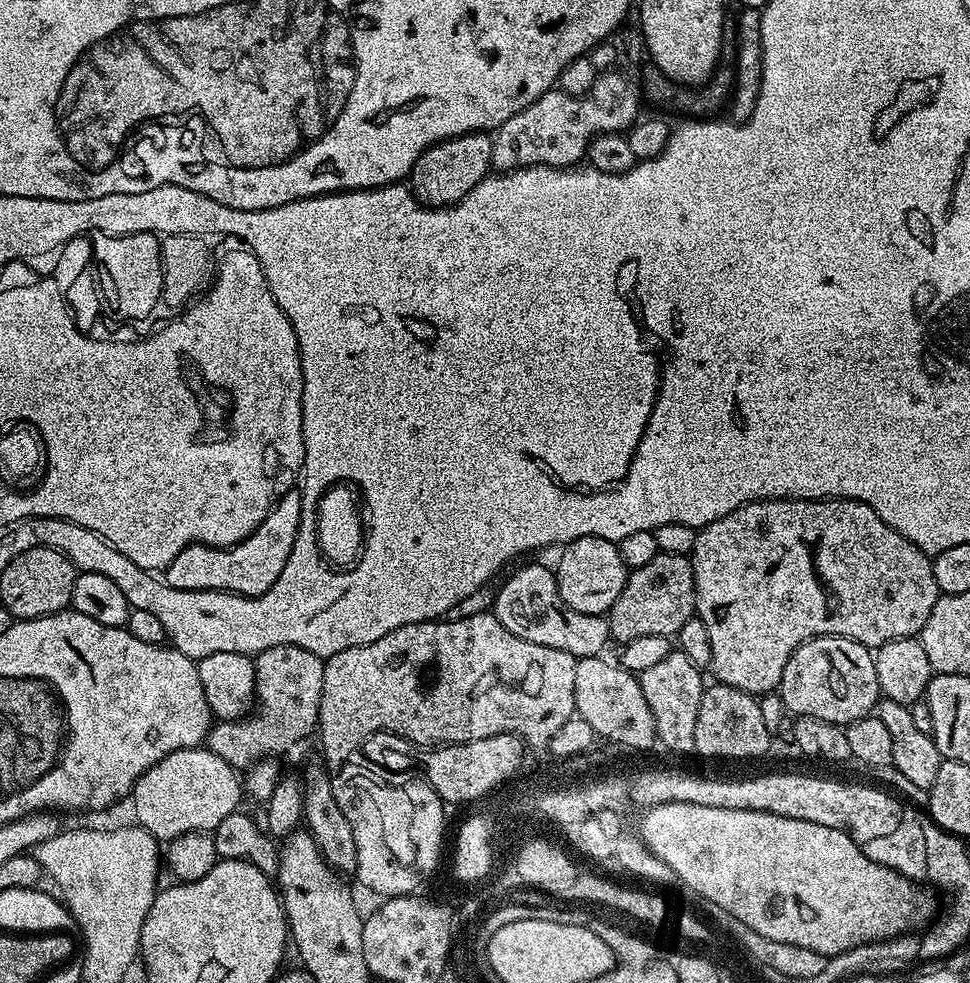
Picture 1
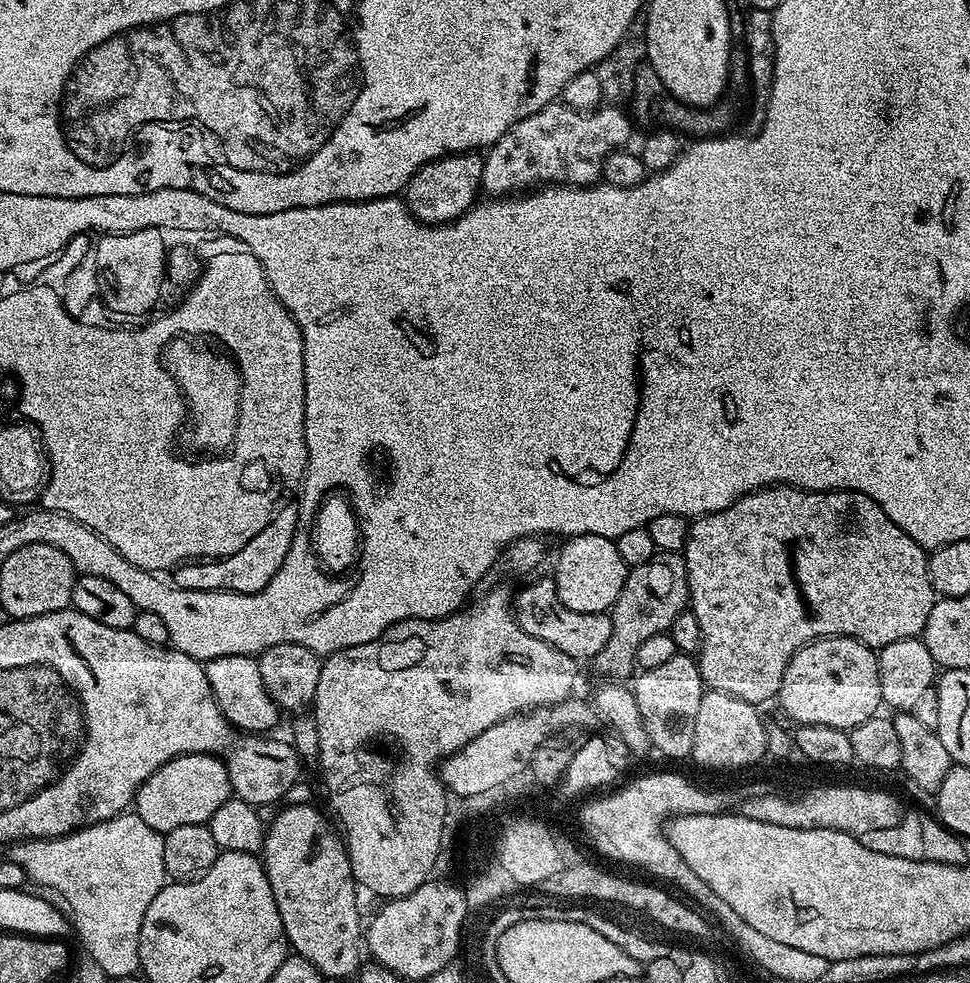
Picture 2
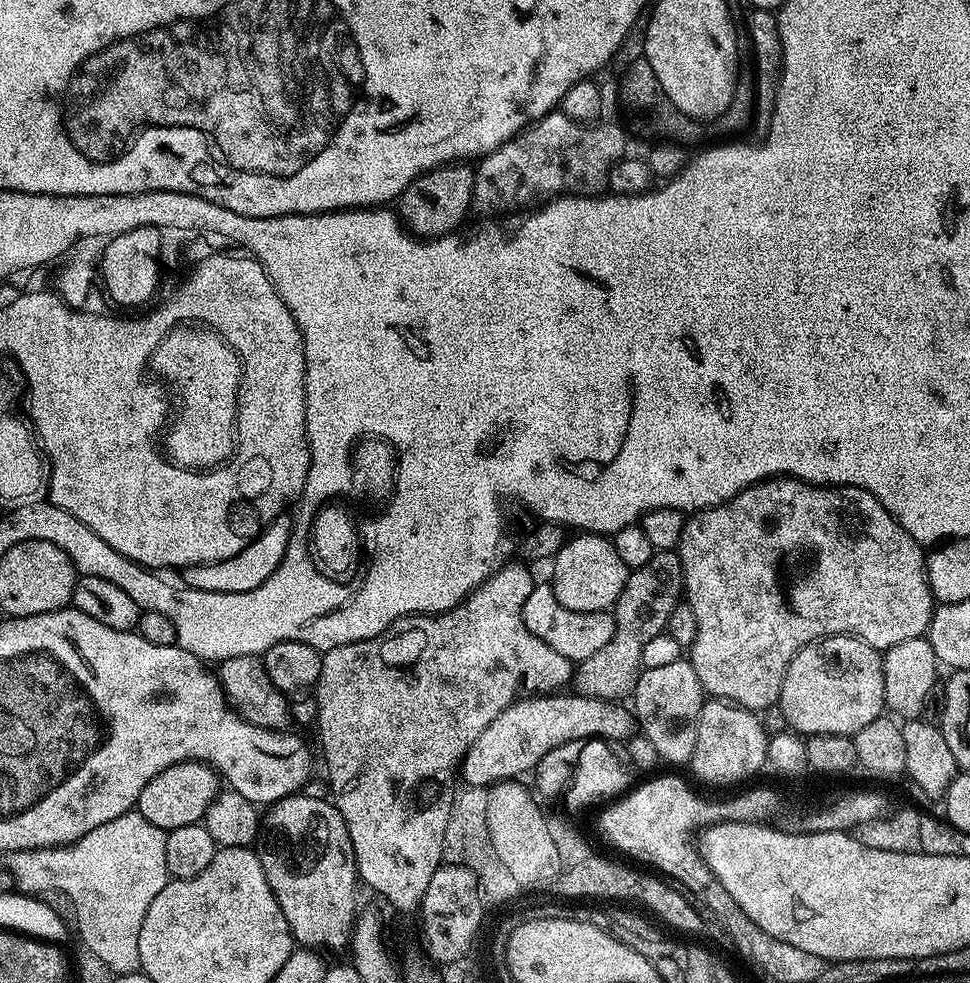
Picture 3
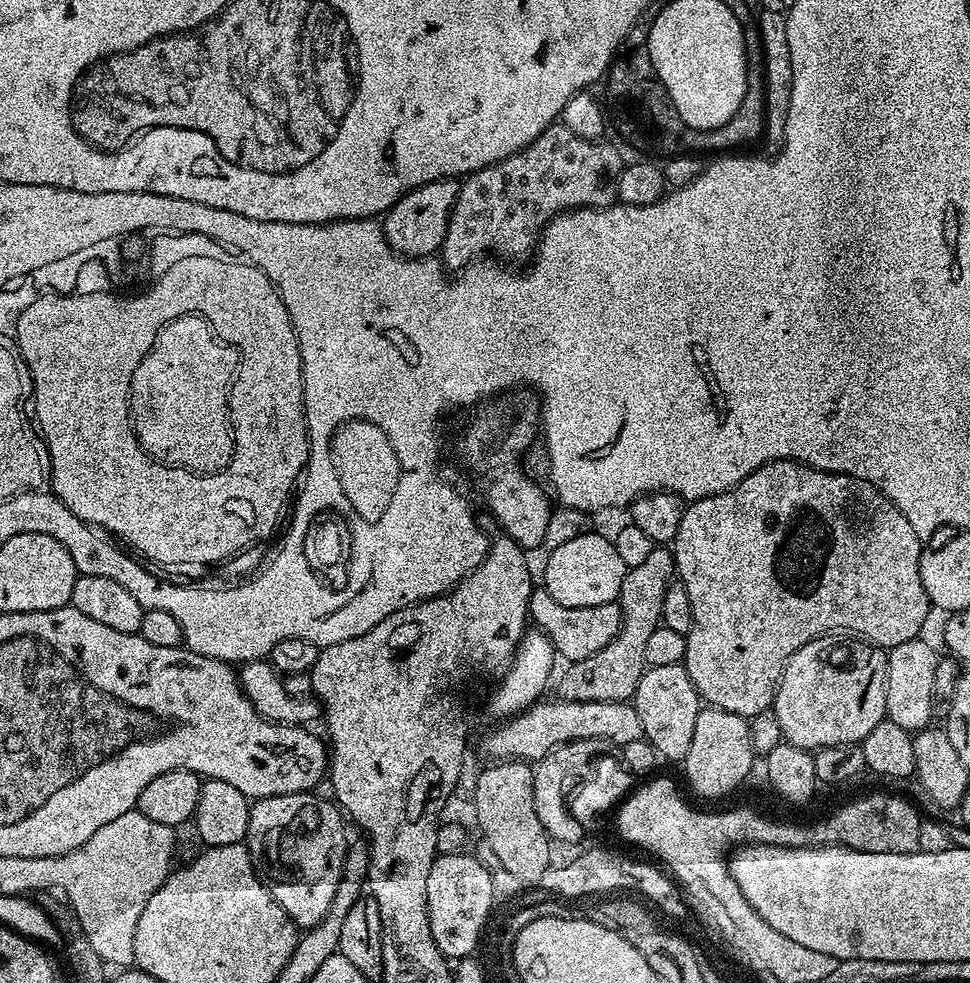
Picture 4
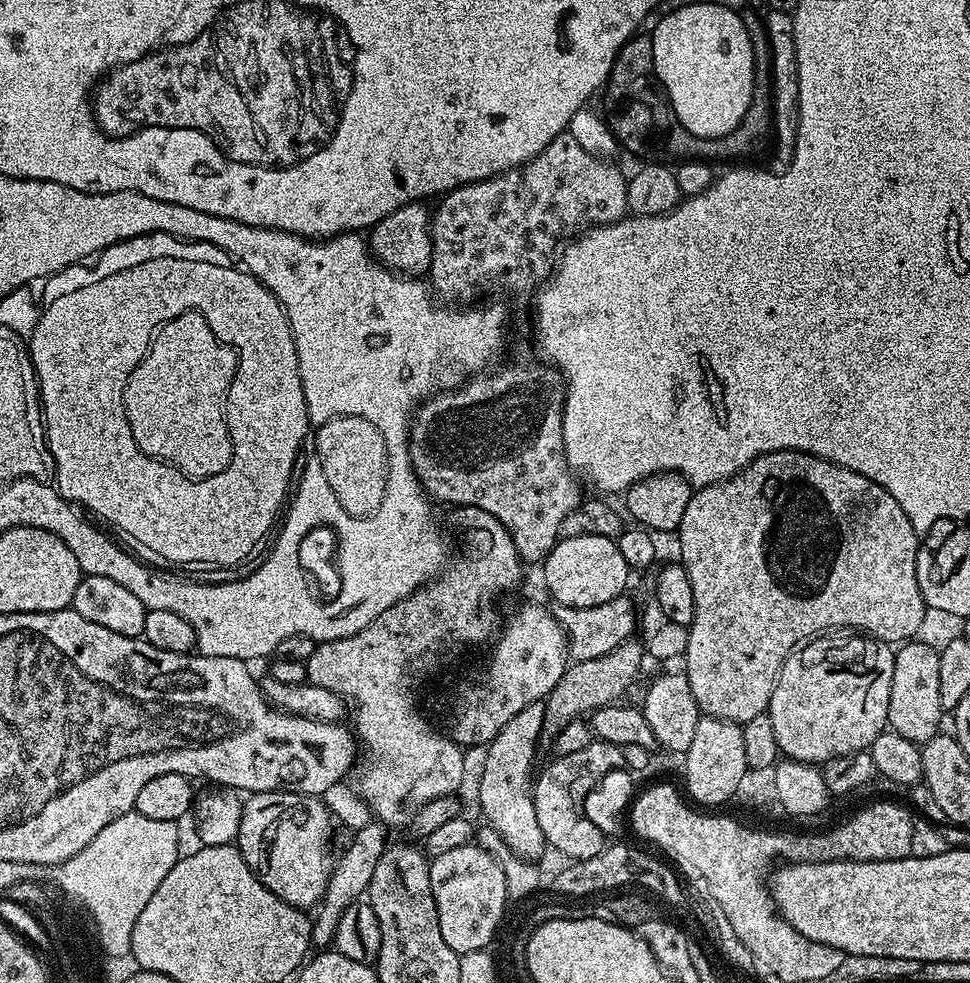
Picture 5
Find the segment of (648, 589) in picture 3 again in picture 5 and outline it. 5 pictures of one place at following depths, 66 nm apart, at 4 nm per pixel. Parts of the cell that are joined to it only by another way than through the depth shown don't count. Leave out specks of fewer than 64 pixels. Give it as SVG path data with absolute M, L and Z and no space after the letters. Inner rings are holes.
M633 638L614 646L610 654L602 654L602 658L590 658L569 663L562 678L558 678L558 686L548 695L544 705L544 729L540 735L540 744L552 744L560 736L560 731L567 724L575 722L579 716L587 717L599 708L625 699L624 695L632 688L632 683L640 676L640 667L646 661L646 648L639 639Z

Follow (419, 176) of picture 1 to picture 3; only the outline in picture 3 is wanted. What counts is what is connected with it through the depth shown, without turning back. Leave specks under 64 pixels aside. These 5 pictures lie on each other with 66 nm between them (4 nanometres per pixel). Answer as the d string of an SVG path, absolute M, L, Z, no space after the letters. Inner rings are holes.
M464 162L436 168L418 177L398 198L398 216L403 227L417 238L435 238L455 233L468 208L473 207L475 177L475 171Z

